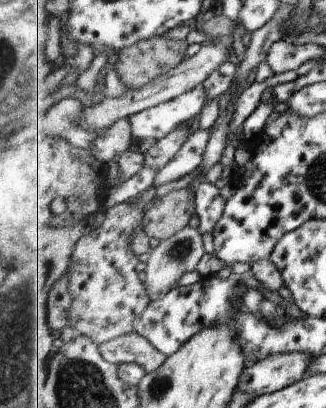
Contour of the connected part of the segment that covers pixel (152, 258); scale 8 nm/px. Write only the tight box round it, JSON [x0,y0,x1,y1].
[144,225,205,298]

